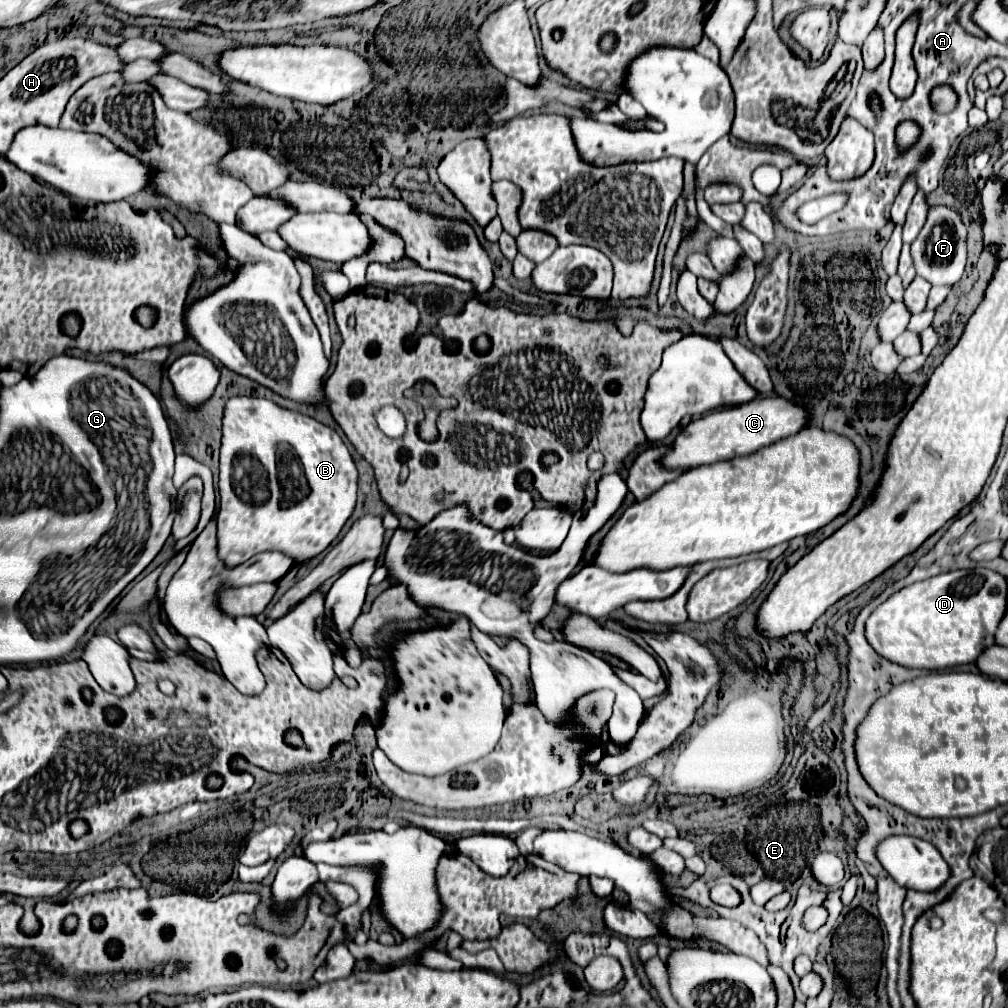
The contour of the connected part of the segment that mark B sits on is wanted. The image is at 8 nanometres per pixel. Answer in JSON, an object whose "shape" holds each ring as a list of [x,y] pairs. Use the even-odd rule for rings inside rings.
{"shape":[[[232,396],[222,418],[220,450],[220,512],[218,512],[218,558],[226,568],[244,564],[254,554],[278,550],[306,560],[320,554],[342,530],[356,504],[356,466],[342,438],[318,420],[254,398]]]}

